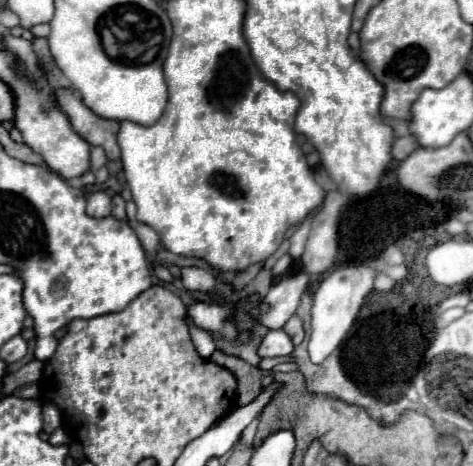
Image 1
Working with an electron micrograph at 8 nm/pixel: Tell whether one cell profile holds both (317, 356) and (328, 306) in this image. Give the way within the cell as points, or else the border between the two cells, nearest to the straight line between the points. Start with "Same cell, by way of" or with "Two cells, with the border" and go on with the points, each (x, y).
Same cell, by way of (319, 331)

